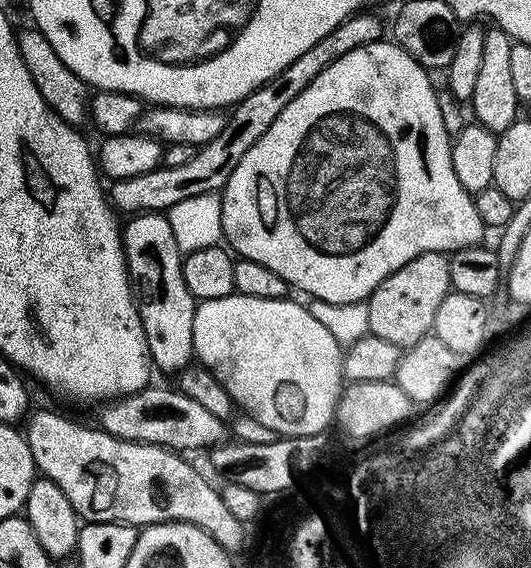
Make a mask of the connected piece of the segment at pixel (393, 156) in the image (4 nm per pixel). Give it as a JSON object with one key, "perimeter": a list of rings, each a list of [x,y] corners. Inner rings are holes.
{"perimeter":[[[380,39],[351,50],[315,76],[309,86],[304,87],[295,99],[287,103],[287,107],[279,113],[262,137],[243,155],[221,189],[221,236],[226,242],[229,240],[228,248],[237,257],[255,259],[255,263],[271,267],[271,271],[275,271],[275,275],[283,275],[283,279],[294,290],[302,289],[303,292],[310,293],[310,298],[346,305],[356,301],[368,302],[369,296],[375,287],[379,287],[379,283],[383,283],[383,279],[419,255],[449,255],[456,250],[482,244],[486,240],[484,237],[487,236],[487,230],[479,219],[479,211],[475,211],[474,194],[468,193],[463,183],[459,183],[455,167],[451,167],[451,133],[445,130],[445,117],[441,114],[437,93],[428,76],[430,74],[424,66],[389,39]]]}

